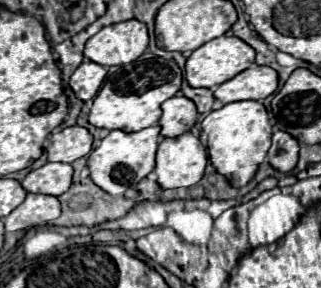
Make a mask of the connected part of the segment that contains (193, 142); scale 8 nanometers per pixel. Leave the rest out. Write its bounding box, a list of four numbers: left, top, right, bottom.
[154,131,208,189]

